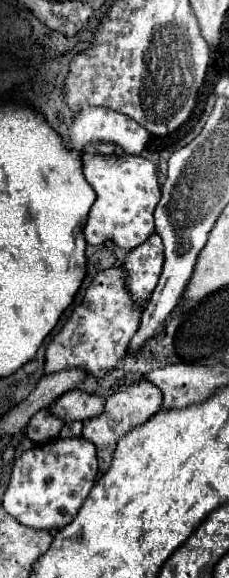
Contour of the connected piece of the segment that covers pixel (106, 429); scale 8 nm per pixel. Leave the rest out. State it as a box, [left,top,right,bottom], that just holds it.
[83,381,163,473]

